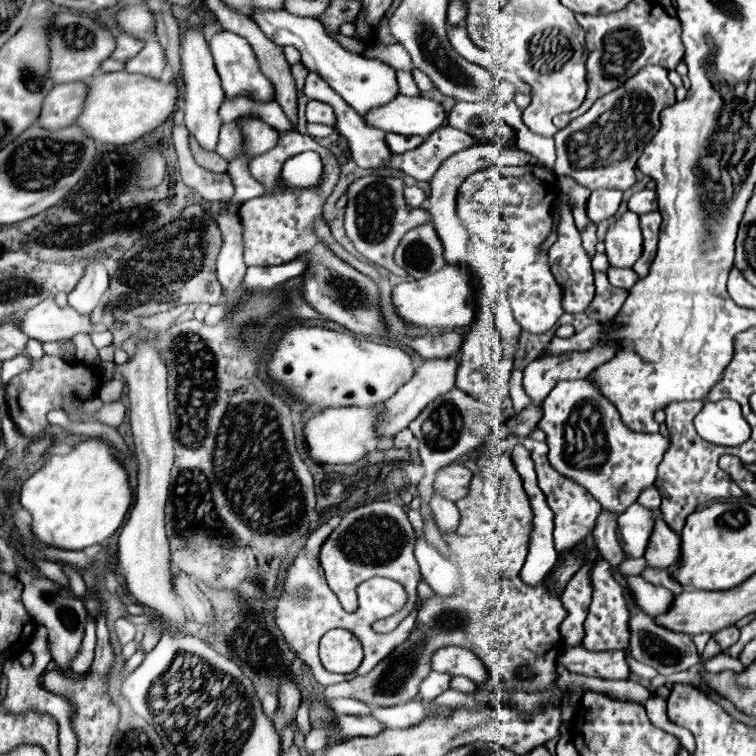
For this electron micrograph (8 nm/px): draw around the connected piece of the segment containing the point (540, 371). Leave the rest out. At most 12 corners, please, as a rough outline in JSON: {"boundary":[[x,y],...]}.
{"boundary":[[616,346],[544,354],[524,368],[524,390],[540,404],[560,380],[586,378]]}

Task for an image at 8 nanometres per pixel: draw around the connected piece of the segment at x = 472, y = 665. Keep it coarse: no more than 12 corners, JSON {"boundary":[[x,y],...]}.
{"boundary":[[440,648],[432,668],[466,676],[476,686],[488,682],[488,670],[474,652]]}

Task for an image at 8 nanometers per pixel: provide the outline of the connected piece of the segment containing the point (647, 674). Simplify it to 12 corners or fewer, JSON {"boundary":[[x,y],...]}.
{"boundary":[[630,658],[628,664],[636,678],[652,678],[658,676],[656,670],[638,664]]}

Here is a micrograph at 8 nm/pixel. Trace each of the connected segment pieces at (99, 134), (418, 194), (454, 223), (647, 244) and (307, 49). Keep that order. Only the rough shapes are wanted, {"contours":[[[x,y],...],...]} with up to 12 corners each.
{"contours":[[[96,74],[76,126],[130,144],[176,106],[176,84]],[[404,188],[404,200],[408,206],[420,208],[424,190]],[[478,144],[446,158],[430,180],[428,212],[448,264],[468,266],[470,238],[456,216],[466,176],[526,166],[518,148]],[[660,212],[640,216],[644,252],[632,266],[642,278],[650,258],[656,256]],[[256,12],[278,46],[292,44],[360,116],[400,92],[396,70],[344,50],[320,20]]]}

